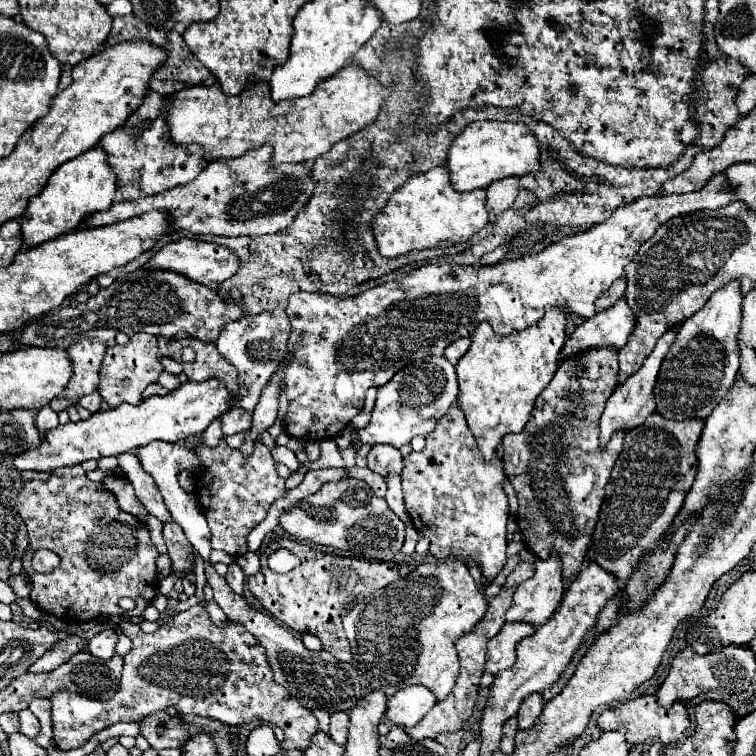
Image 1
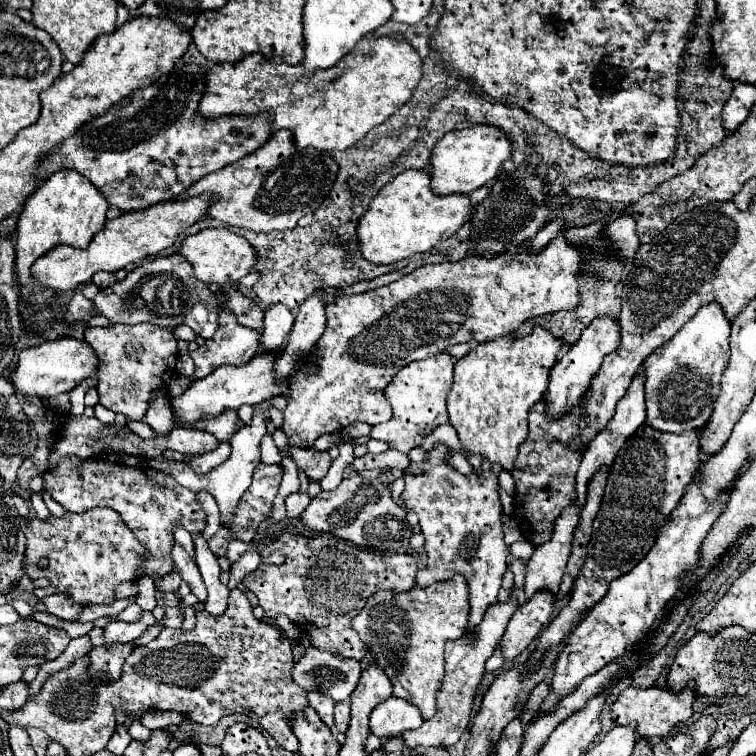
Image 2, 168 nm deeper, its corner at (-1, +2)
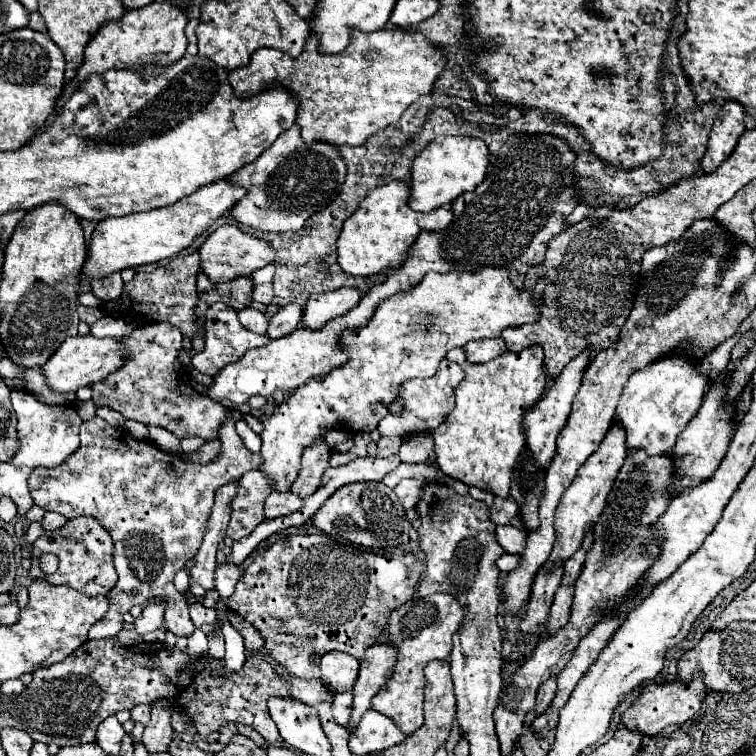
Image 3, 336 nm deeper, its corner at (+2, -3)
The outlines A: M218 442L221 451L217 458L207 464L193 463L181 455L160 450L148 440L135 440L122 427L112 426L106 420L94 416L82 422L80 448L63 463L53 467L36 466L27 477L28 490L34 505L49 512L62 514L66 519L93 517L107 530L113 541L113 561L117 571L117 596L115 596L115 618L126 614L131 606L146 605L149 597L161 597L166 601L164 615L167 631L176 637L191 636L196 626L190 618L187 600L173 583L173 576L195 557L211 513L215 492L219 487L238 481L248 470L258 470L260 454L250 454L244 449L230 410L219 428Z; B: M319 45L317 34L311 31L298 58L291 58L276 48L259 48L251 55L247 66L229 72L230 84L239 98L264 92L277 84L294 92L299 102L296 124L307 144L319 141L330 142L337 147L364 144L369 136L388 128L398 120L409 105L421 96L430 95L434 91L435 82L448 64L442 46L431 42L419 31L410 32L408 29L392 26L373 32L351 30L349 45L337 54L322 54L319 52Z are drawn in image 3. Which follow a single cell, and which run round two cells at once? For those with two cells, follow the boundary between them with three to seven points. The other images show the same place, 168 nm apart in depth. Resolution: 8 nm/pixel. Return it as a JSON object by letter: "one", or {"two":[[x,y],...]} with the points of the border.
{"A":"one","B":"one"}

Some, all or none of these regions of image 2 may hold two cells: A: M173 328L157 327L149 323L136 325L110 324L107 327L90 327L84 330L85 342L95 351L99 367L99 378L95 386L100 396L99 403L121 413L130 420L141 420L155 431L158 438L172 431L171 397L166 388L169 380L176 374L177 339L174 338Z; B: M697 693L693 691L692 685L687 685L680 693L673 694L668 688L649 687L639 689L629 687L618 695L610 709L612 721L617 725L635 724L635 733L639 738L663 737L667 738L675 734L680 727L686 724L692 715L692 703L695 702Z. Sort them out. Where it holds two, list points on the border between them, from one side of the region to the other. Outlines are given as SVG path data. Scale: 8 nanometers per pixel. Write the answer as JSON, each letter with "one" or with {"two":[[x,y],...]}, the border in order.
{"A":{"two":[[165,391],[158,391],[150,399],[146,405],[143,417],[140,419]]},"B":"one"}

